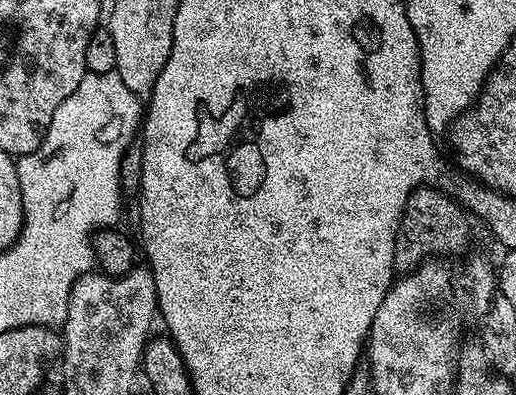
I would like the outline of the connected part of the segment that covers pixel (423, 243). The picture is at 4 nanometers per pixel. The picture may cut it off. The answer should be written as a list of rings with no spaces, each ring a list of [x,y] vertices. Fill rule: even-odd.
[[[418,186],[406,200],[400,231],[396,237],[396,264],[401,271],[411,272],[437,256],[460,254],[468,246],[469,215],[464,207],[440,190]]]

